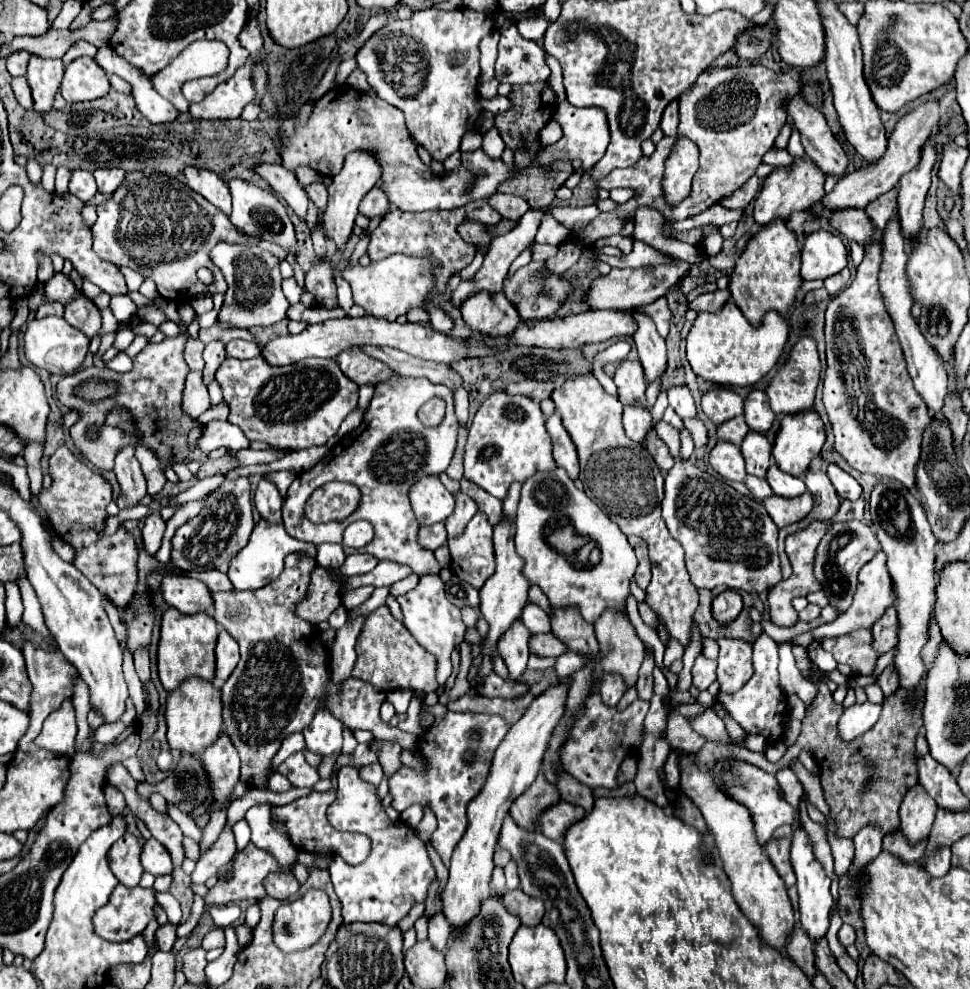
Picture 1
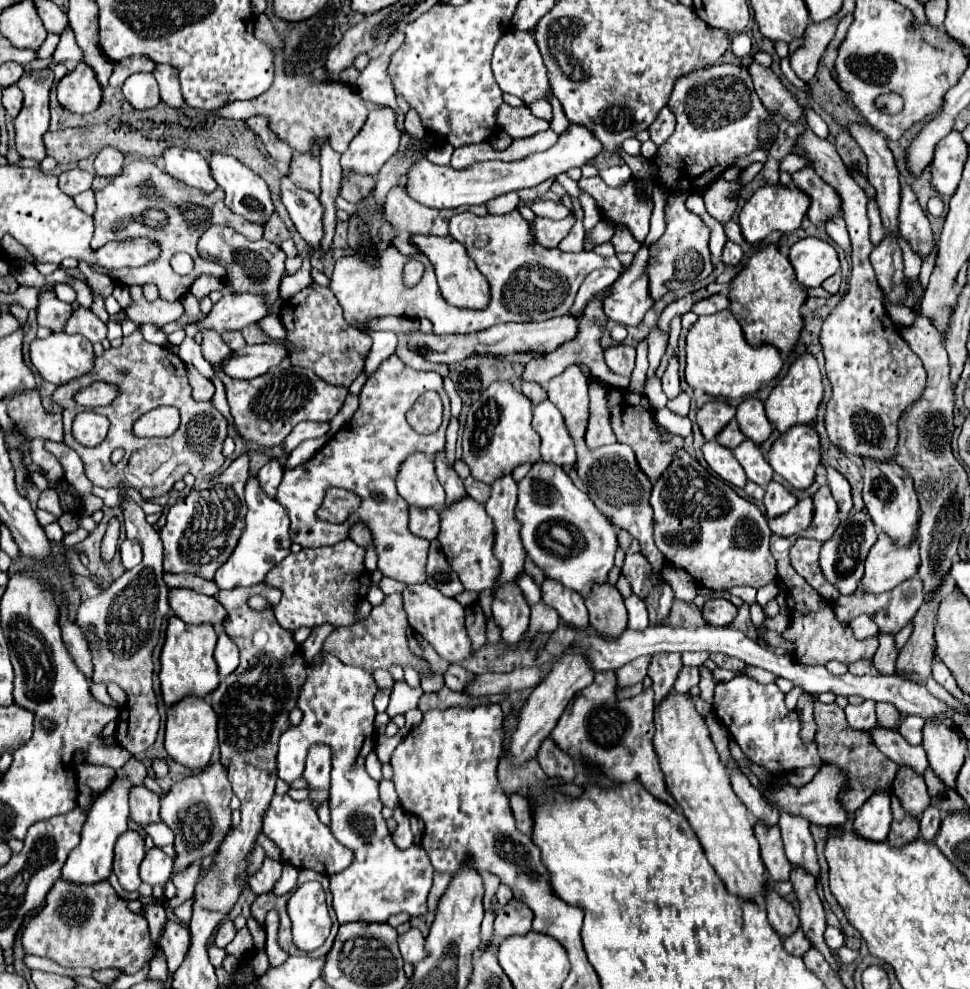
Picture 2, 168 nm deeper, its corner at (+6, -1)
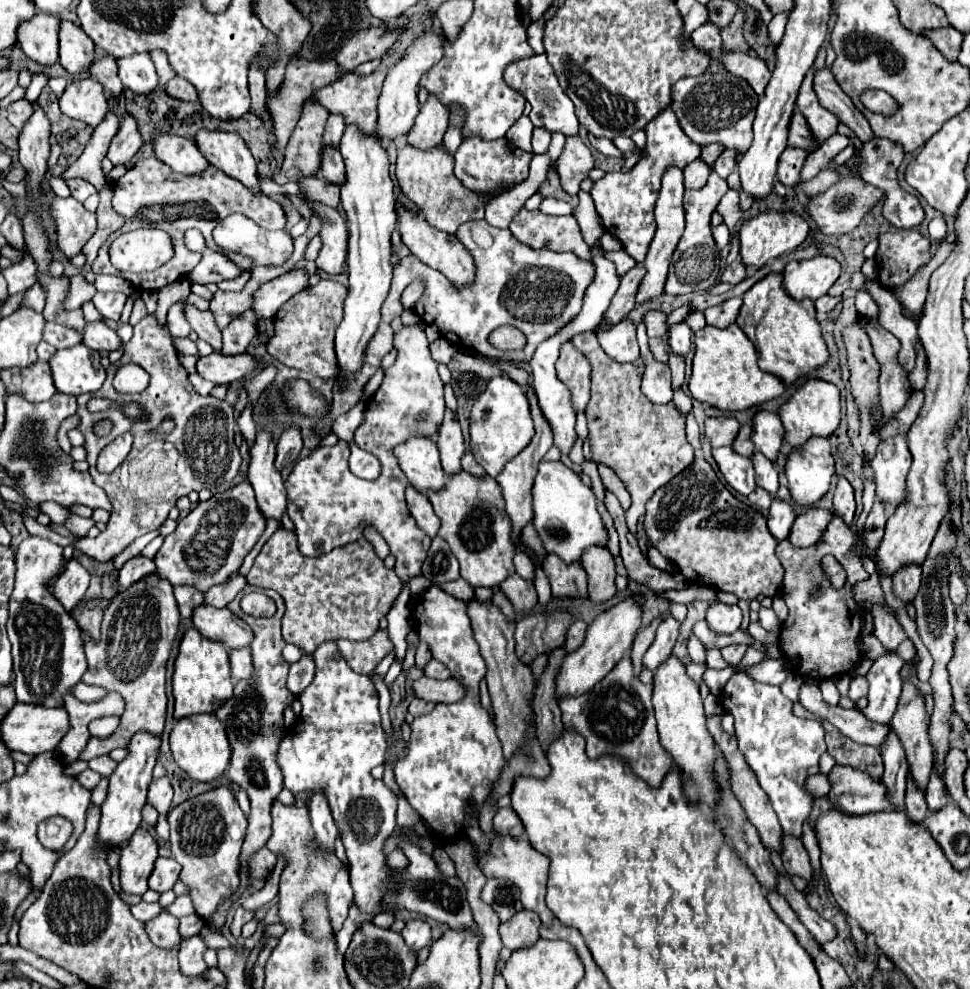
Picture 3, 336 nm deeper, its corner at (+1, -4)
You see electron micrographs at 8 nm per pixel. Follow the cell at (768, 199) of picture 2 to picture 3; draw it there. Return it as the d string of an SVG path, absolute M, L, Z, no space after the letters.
M763 211L751 219L747 219L739 229L739 243L741 243L741 259L745 265L763 267L769 259L775 259L783 253L797 249L805 237L809 235L807 221L793 211Z

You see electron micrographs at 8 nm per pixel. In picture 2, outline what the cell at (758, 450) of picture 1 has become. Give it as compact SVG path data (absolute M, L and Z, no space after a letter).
M744 440L738 448L734 448L734 456L746 470L748 480L760 484L762 488L766 488L770 484L770 480L774 480L772 466L766 462L760 448L752 440Z

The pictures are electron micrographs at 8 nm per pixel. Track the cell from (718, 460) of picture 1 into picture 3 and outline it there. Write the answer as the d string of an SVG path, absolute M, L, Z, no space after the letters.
M719 447L719 449L713 449L711 453L725 481L735 491L739 491L741 495L749 495L755 489L755 471L749 457L737 455L731 447Z

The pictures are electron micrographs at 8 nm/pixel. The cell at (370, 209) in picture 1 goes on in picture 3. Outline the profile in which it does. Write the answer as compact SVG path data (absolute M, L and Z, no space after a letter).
M325 149L323 151L323 161L321 161L321 177L327 179L331 185L343 185L345 183L345 167L343 159L339 155L339 149Z

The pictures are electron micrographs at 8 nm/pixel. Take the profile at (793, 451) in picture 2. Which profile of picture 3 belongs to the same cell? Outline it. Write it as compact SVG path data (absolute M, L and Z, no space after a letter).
M807 439L803 447L793 447L787 455L785 475L791 497L799 505L817 503L829 489L835 461L827 439Z

